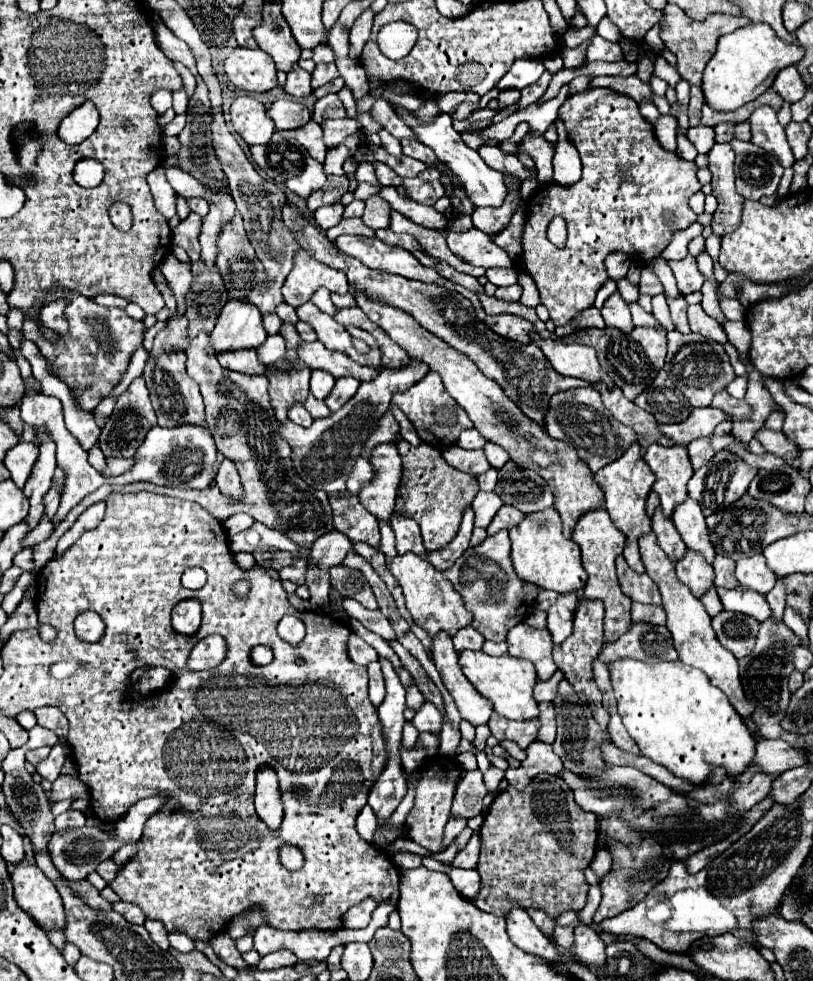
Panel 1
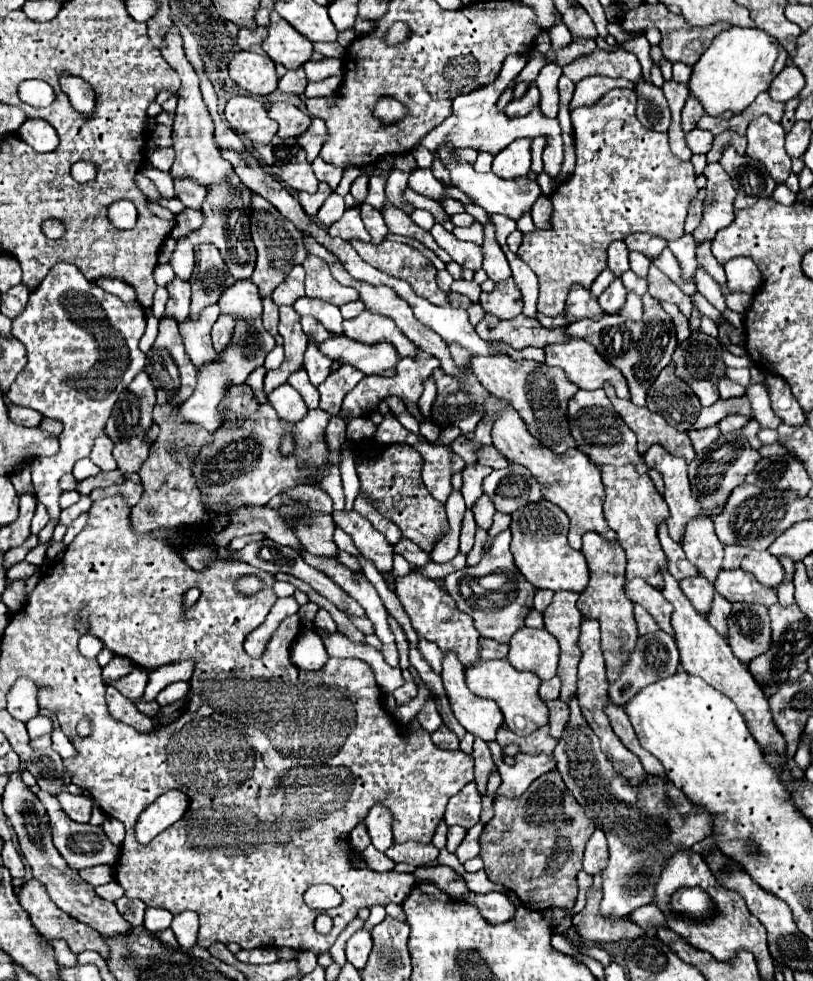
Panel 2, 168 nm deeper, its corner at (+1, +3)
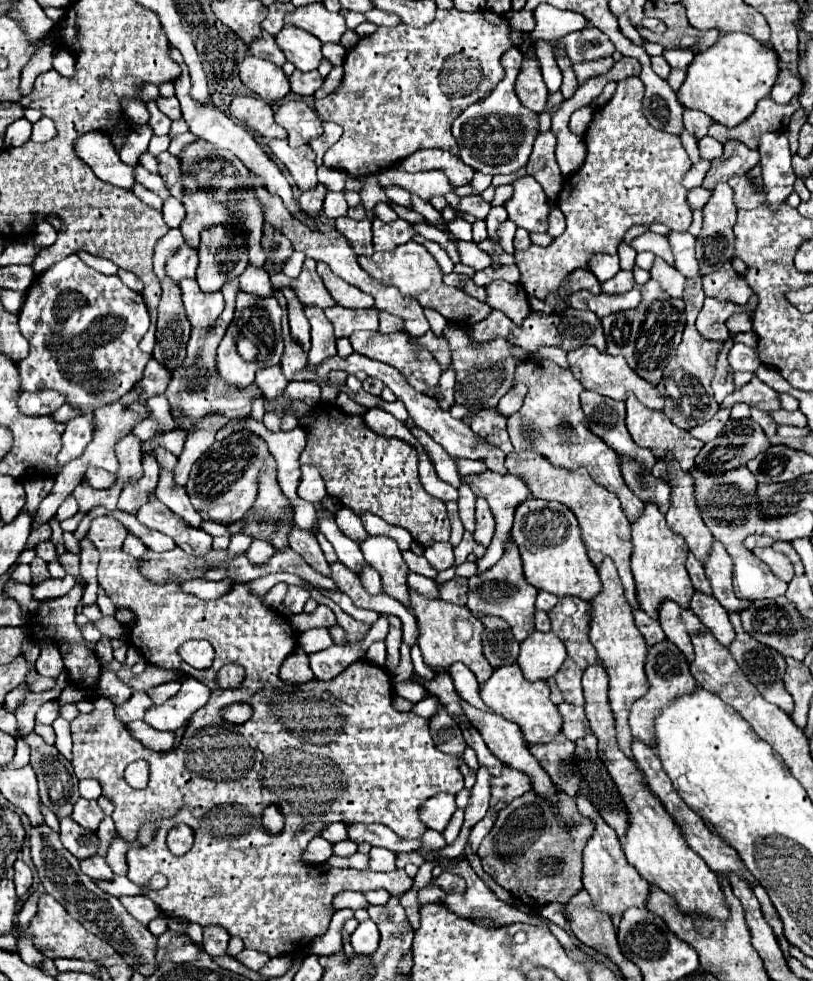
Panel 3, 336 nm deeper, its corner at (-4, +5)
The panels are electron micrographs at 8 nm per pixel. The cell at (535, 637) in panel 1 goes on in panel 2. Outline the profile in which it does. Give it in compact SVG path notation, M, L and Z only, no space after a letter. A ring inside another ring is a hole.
M520 628L512 640L510 640L510 654L508 654L508 660L510 664L516 668L516 670L530 670L534 674L540 676L540 680L550 680L554 674L556 674L556 664L558 664L558 654L560 654L560 648L558 648L558 642L554 640L554 636L550 632L546 632L544 628L538 630L538 628Z

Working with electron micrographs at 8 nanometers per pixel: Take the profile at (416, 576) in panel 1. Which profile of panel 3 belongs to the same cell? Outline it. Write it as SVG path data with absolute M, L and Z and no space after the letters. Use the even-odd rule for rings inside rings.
M411 590L411 610L417 616L417 622L421 628L419 648L421 648L425 664L433 672L437 672L437 670L447 672L451 664L463 662L475 674L479 688L481 688L481 684L487 682L487 678L493 674L493 668L487 664L487 660L483 656L483 646L481 646L483 624L465 606L455 606L445 600L429 600L421 594L417 594L415 590Z

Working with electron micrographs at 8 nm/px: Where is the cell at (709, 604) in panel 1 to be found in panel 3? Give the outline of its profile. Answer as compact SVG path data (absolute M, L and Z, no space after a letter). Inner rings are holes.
M729 614L729 620L731 620L731 624L733 624L735 632L737 632L735 642L729 646L729 652L731 652L731 656L735 658L737 666L747 674L749 682L755 684L755 688L759 690L759 694L761 694L767 702L771 702L771 704L779 706L783 712L791 714L791 710L793 710L793 698L791 698L791 694L789 694L789 692L785 690L785 686L783 686L783 676L785 676L785 668L787 668L787 666L785 666L785 658L783 658L777 650L771 650L769 646L763 646L761 642L755 642L755 638L751 638L751 636L743 630L741 620L739 620L739 614Z

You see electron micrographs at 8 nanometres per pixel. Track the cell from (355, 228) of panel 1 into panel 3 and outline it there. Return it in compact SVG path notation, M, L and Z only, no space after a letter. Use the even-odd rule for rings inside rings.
M343 216L335 220L335 228L351 242L357 256L371 256L375 252L371 244L371 222L367 218L357 222Z

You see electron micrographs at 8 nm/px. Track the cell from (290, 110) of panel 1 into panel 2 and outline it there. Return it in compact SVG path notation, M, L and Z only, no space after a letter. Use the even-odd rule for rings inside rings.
M274 102L268 110L268 116L278 122L278 136L280 138L296 138L300 136L312 122L308 114L288 102Z

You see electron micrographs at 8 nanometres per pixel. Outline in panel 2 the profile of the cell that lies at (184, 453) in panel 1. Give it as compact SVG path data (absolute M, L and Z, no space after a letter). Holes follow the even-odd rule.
M256 318L254 322L246 322L246 320L238 320L236 322L236 332L234 338L230 342L230 346L220 354L218 362L210 362L206 364L200 372L198 372L198 384L194 394L180 406L180 416L184 418L184 422L194 424L194 426L202 426L208 432L214 432L220 428L222 418L218 416L218 404L226 394L226 388L234 382L234 384L242 384L248 374L264 364L266 354L274 348L274 338L264 330L262 320Z

